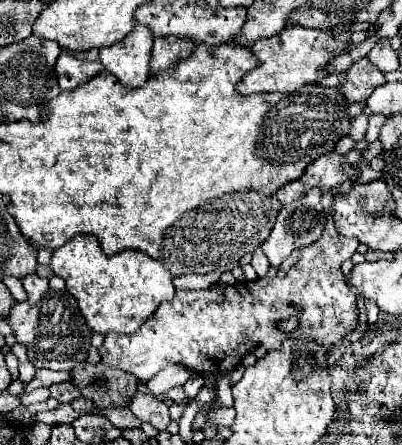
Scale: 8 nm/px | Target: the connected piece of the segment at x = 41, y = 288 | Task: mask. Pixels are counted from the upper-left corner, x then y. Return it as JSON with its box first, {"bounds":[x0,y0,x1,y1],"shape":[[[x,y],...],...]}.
{"bounds":[23,275,49,305],"shape":[[[29,275],[29,277],[23,279],[23,287],[25,287],[27,295],[29,295],[27,301],[31,305],[35,305],[41,299],[41,295],[49,291],[49,281],[43,279],[43,277],[37,277],[37,275]]]}

